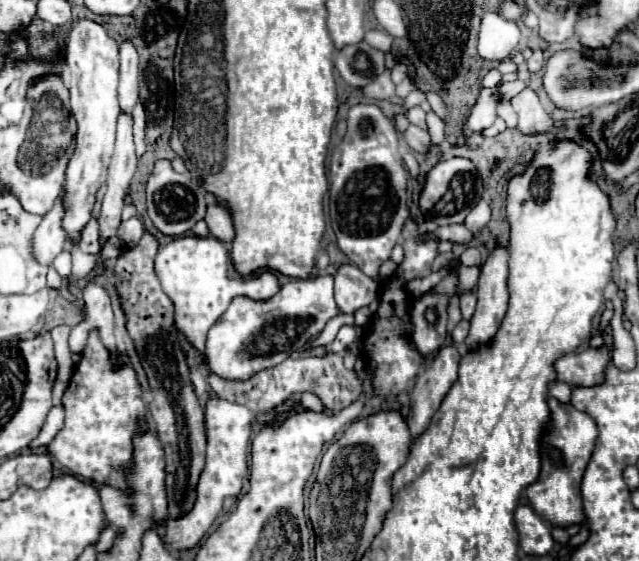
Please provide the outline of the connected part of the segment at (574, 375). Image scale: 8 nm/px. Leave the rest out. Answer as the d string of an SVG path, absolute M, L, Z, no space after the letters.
M588 348L580 354L574 354L574 360L569 360L565 354L554 364L558 372L558 380L572 386L596 386L604 382L606 366L610 364L608 348Z

